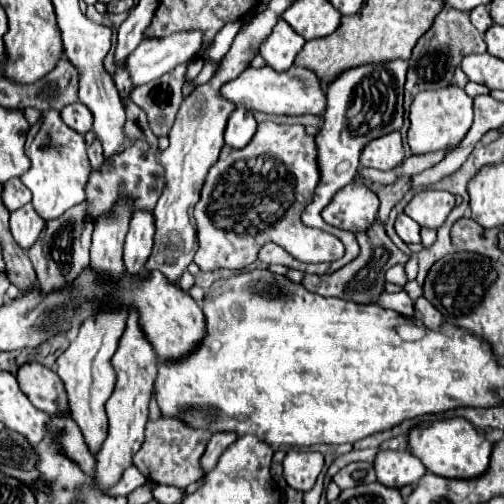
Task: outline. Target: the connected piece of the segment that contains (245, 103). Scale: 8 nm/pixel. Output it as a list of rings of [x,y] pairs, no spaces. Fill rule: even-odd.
[[[271,66],[265,68],[247,68],[241,72],[235,80],[227,82],[221,88],[221,94],[235,102],[237,106],[265,112],[265,114],[285,114],[285,116],[303,116],[303,114],[313,114],[313,116],[323,116],[327,108],[327,98],[321,80],[311,72],[309,68],[299,68],[291,66],[285,72],[277,72]]]

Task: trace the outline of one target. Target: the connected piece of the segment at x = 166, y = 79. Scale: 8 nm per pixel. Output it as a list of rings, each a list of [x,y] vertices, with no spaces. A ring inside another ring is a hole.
[[[181,64],[175,70],[161,76],[159,80],[137,86],[131,92],[131,100],[141,110],[145,110],[147,120],[149,120],[149,128],[153,130],[153,134],[157,138],[167,136],[173,122],[175,122],[175,116],[177,116],[179,106],[183,102],[181,86],[185,82],[183,80],[185,68],[187,68],[187,64]]]

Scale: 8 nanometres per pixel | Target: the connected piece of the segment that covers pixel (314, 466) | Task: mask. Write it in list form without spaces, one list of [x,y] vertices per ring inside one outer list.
[[[289,450],[283,460],[283,476],[291,488],[307,492],[313,488],[323,466],[325,462],[321,452]]]

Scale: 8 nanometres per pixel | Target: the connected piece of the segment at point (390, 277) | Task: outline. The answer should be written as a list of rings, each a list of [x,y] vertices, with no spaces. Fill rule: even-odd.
[[[395,264],[387,270],[387,276],[385,276],[387,282],[393,282],[393,284],[399,284],[399,286],[405,286],[407,282],[407,274],[405,274],[405,266],[403,264]]]

